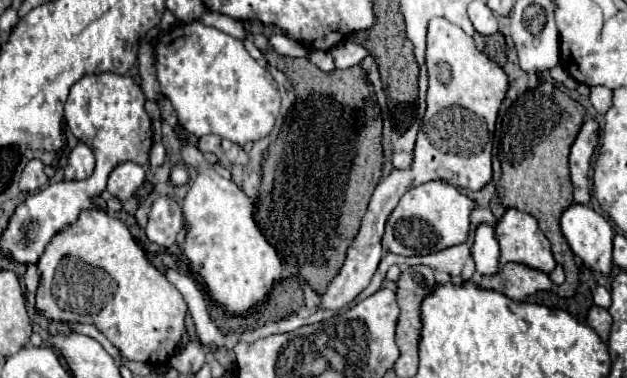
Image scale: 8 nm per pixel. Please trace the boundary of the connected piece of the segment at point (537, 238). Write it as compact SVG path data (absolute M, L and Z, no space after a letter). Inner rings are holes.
M507 209L495 225L495 237L501 247L499 263L521 263L543 273L555 269L551 259L551 243L539 231L535 217L519 209Z

